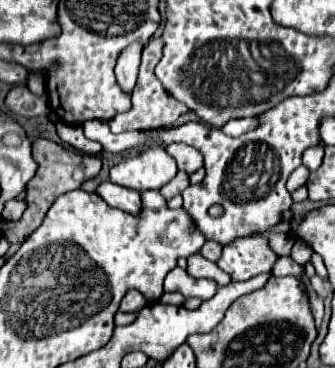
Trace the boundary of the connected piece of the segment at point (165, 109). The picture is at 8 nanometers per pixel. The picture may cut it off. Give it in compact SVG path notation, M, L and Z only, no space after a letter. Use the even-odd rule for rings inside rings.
M153 38L145 48L143 48L143 58L141 58L141 66L139 66L139 78L137 78L137 84L133 88L133 106L129 112L124 112L115 116L109 123L111 132L119 134L119 132L127 132L127 130L159 130L159 128L167 128L167 126L173 126L175 120L189 112L181 102L173 100L171 94L165 92L165 88L159 84L159 80L155 78L153 70L155 70L155 64L157 60L161 58L161 48L163 48L163 42L161 38Z

